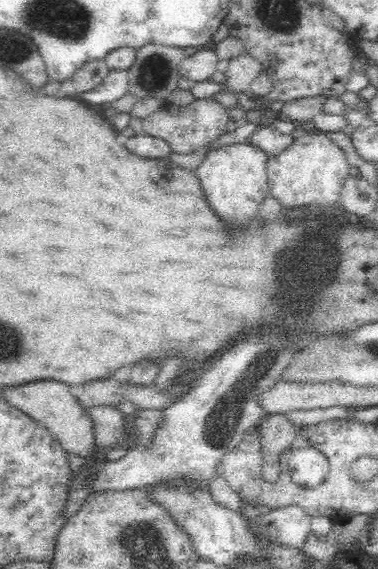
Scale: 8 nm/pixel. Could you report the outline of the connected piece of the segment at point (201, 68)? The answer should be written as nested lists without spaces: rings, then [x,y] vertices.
[[[201,49],[181,60],[181,64],[178,66],[178,74],[185,76],[190,81],[209,80],[222,65],[223,63],[216,55],[216,51]]]

